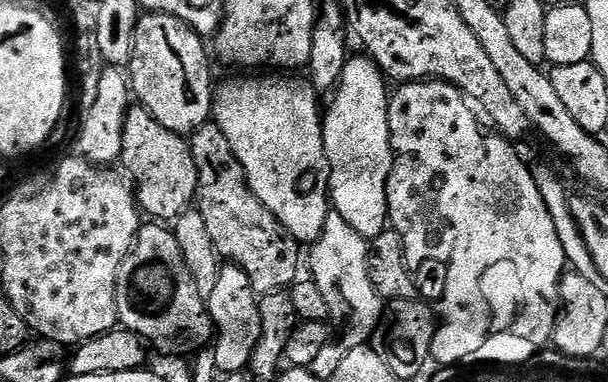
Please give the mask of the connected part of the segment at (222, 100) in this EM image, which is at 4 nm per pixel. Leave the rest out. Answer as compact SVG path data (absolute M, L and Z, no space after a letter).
M243 76L247 78L235 78L232 82L227 82L223 87L216 89L213 94L213 121L219 126L219 133L224 134L229 139L229 148L233 148L233 152L237 156L237 160L241 164L241 168L247 177L249 188L257 196L257 200L261 200L261 204L265 204L265 208L269 208L269 212L273 212L273 216L277 216L277 220L281 220L281 224L290 232L295 239L301 244L313 244L323 234L325 228L325 220L333 212L331 204L331 169L329 168L329 160L325 152L325 144L323 143L323 114L321 106L319 110L319 101L321 95L316 90L313 83L303 76Z

